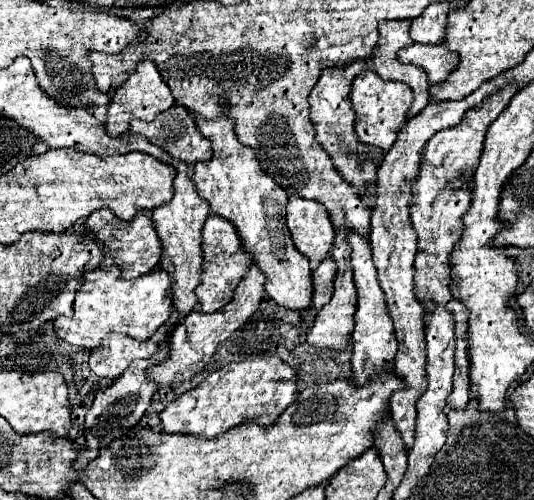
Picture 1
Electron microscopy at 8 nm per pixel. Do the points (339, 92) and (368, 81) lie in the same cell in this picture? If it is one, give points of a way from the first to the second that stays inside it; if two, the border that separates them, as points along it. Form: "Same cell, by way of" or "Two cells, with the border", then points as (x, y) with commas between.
Two cells, with the border (368, 67), (353, 80), (349, 94), (356, 114), (355, 132), (359, 142), (380, 148), (384, 153)

